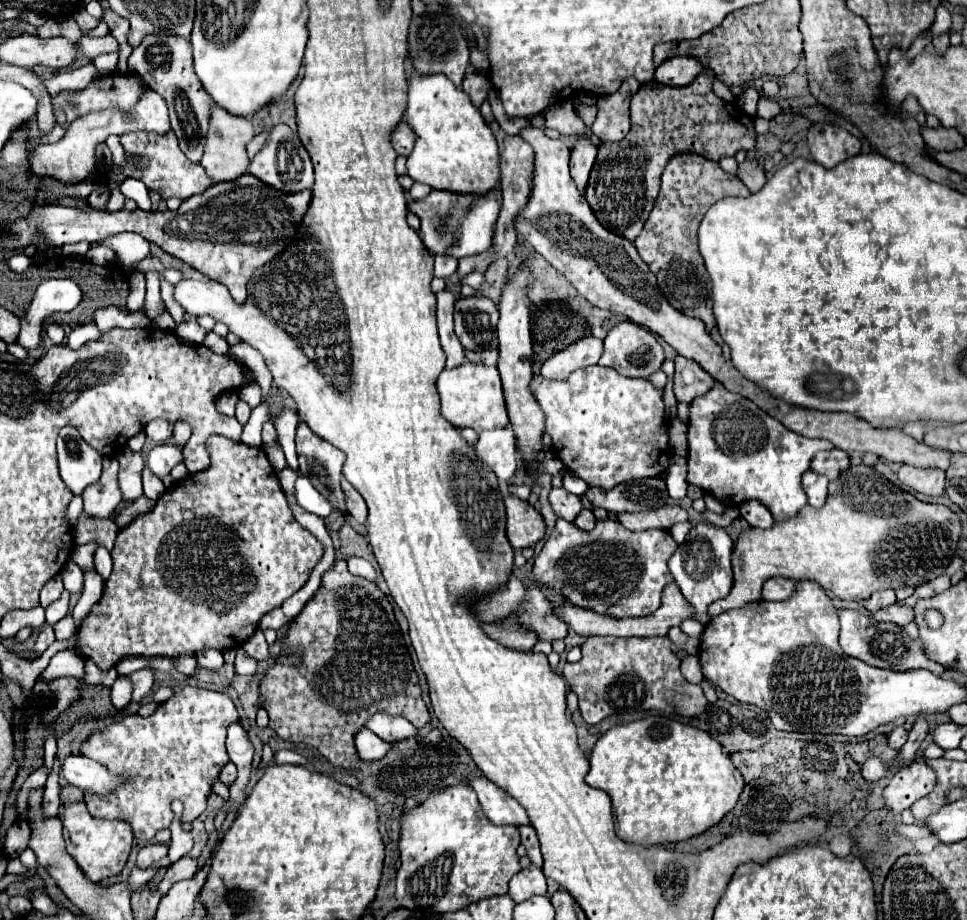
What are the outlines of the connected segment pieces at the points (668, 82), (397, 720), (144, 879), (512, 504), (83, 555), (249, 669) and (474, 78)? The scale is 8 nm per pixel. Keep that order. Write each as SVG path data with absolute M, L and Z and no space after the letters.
M677 56L677 58L669 58L665 60L657 70L655 70L655 80L659 84L665 86L687 86L689 80L693 80L695 76L699 76L699 72L705 66L699 64L699 60L695 60L693 56Z
M375 714L375 716L371 716L371 720L367 720L365 728L375 732L385 742L397 742L397 740L405 740L405 738L415 738L417 736L415 726L409 720L401 718L401 716Z
M133 868L131 870L131 874L129 874L129 884L131 884L131 890L137 890L137 888L141 888L143 884L147 884L151 878L153 878L153 874L155 872L151 872L151 870L139 870L139 868Z
M509 496L507 508L507 538L513 548L535 546L545 536L543 516L525 500Z
M85 544L85 546L77 546L75 552L71 554L71 560L81 566L81 568L93 568L93 550L97 548L97 544Z
M241 648L237 652L237 658L235 658L235 674L239 676L253 676L257 670L257 662L253 658L249 658Z
M469 72L469 74L465 76L461 88L469 94L473 106L479 108L481 102L487 98L487 92L489 92L491 84L489 84L489 80L487 80L485 76L481 76L481 74L477 74L477 72Z

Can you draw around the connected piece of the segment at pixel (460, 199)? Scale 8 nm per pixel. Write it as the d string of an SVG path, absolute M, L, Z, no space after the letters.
M433 190L427 198L411 200L409 212L419 216L421 220L421 240L429 248L431 254L447 254L455 258L481 254L491 248L493 226L499 216L501 202L495 194L477 196L477 194L451 194Z

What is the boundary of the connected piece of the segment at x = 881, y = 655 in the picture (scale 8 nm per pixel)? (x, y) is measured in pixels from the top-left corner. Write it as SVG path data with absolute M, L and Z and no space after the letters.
M839 610L839 618L841 618L839 644L841 644L843 652L849 654L849 656L853 656L853 658L859 658L859 660L867 662L869 666L897 670L897 672L925 668L925 670L929 670L929 672L933 672L937 676L947 670L941 664L933 662L923 652L923 644L919 644L919 638L917 640L911 640L897 624L891 624L891 622L879 624L875 618L865 616L865 614L859 614L855 610Z

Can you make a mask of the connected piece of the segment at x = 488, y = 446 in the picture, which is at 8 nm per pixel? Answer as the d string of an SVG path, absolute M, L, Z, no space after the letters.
M511 428L481 432L475 450L477 456L487 466L491 466L491 470L497 474L501 482L513 478L517 470L517 448L515 448L515 436Z

